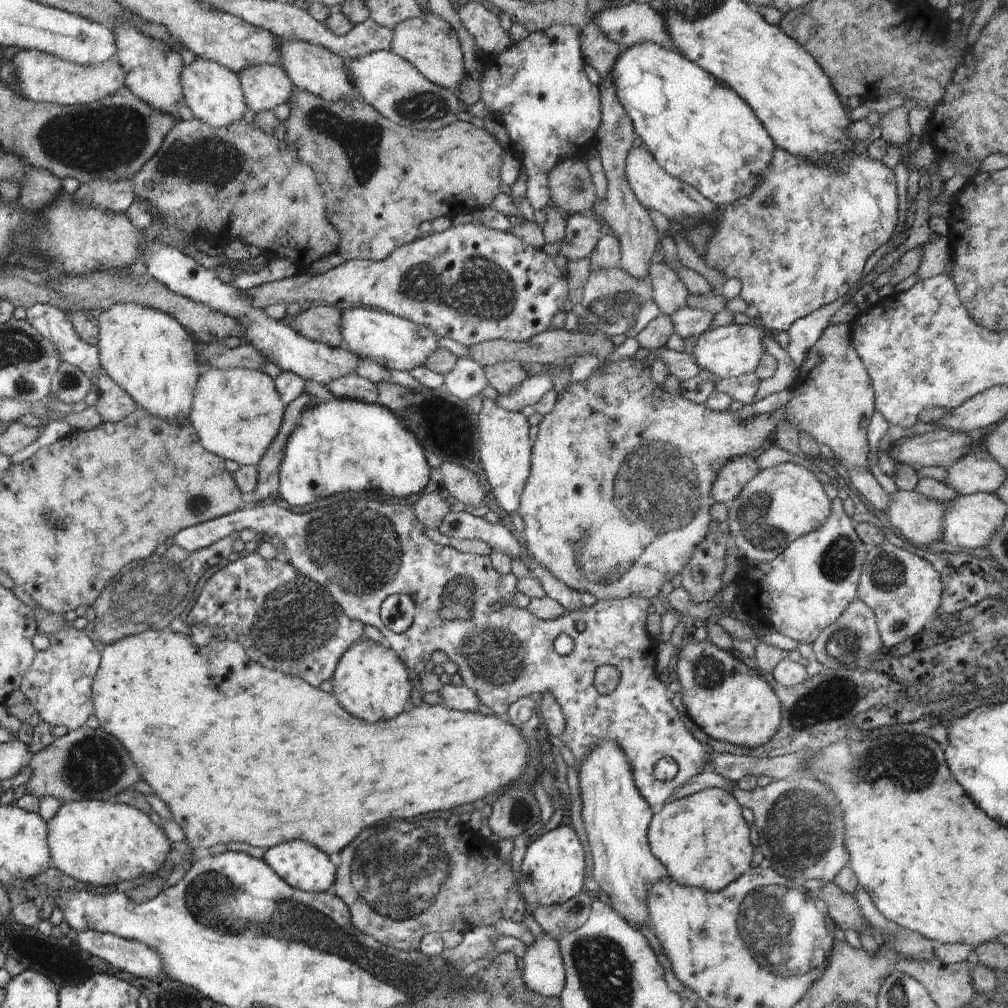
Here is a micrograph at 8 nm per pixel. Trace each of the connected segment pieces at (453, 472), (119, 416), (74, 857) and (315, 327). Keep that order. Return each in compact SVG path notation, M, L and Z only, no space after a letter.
M443 462L440 469L443 484L450 495L460 502L464 502L468 509L471 510L475 506L486 504L484 502L484 498L486 498L485 488L480 484L479 478L474 472L449 462Z
M105 372L98 376L96 386L96 410L103 422L120 422L137 409L137 402Z
M117 800L64 803L47 822L47 841L55 867L84 884L114 886L138 876L156 876L166 862L171 842L147 814Z
M325 305L309 308L291 320L292 328L302 336L332 348L343 347L341 307Z

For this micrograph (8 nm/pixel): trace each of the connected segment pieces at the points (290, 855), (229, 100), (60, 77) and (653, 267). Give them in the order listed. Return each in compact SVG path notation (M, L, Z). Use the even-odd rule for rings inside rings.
M284 842L266 850L263 859L291 887L309 893L328 891L336 876L330 857L308 842Z
M197 58L194 63L183 67L181 85L183 102L192 110L196 119L215 129L244 121L243 116L249 106L239 76L229 68L214 61Z
M22 49L11 61L18 67L20 88L26 99L37 103L79 105L93 103L125 86L125 72L116 58L99 65L81 65L59 56L32 49Z
M656 258L649 265L653 297L664 315L688 307L688 295L680 277L662 260Z

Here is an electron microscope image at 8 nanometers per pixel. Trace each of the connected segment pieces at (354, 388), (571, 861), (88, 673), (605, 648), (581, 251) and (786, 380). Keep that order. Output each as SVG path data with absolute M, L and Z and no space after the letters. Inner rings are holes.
M346 375L333 380L327 386L338 399L378 404L379 390L377 384L362 378L360 375Z
M559 825L534 837L527 846L519 874L519 892L531 908L557 905L573 899L582 889L586 873L584 848L571 825Z
M71 623L62 631L58 628L51 632L54 636L48 636L50 647L36 653L22 679L19 689L39 712L42 721L52 728L63 726L69 731L78 730L86 726L86 720L95 714L93 684L101 656L86 633L86 630L75 630Z
M370 498L344 500L308 514L288 512L276 503L252 509L246 507L177 532L173 536L174 544L192 553L228 537L234 530L240 532L244 528L254 528L258 534L278 536L289 549L292 560L290 563L294 568L330 592L335 602L351 619L378 628L387 638L389 648L402 659L413 678L420 680L425 673L424 666L434 652L444 652L449 660L458 666L458 674L462 677L463 684L476 693L481 704L491 708L500 717L504 717L512 702L516 702L522 696L530 696L533 692L551 694L565 716L561 742L570 748L575 763L584 763L595 745L599 745L605 739L614 741L630 763L634 786L640 796L655 810L664 806L680 785L694 775L704 772L709 756L714 753L690 734L678 714L678 709L672 704L668 687L656 676L658 642L645 627L646 616L649 614L647 610L652 605L651 599L600 599L591 607L584 606L577 611L565 611L559 618L539 619L527 609L509 603L511 597L516 594L518 579L512 573L500 576L488 555L462 553L450 545L445 547L435 543L424 533L426 527L408 506L374 502ZM398 593L410 595L415 602L412 626L405 633L392 632L380 618L382 602ZM579 620L586 624L583 632L576 629L575 624ZM563 632L574 641L574 649L568 656L558 656L553 647L554 640ZM604 664L611 664L620 671L620 682L608 695L598 693L593 683L596 670ZM666 756L674 758L678 764L678 771L671 781L654 777L654 766Z
M590 213L566 215L564 238L559 242L561 254L567 262L588 258L604 235L605 228Z
M773 333L764 336L764 345L767 353L776 359L774 376L764 378L758 385L752 402L756 403L773 393L778 393L790 388L798 378L799 368L794 364L790 354L774 339Z

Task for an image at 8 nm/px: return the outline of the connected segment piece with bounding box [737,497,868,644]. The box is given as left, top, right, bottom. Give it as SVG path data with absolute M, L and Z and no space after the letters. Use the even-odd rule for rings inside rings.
M836 497L831 500L831 513L829 519L826 521L826 524L819 528L813 533L807 534L806 536L797 538L792 544L789 544L783 551L782 554L779 554L774 560L770 562L754 562L748 561L746 558L737 557L739 563L741 564L741 572L739 573L739 582L744 590L744 604L754 610L752 619L758 621L758 624L766 626L767 628L772 628L774 631L783 634L784 636L790 637L791 639L797 640L799 643L812 644L820 633L830 626L835 620L838 620L838 617L846 610L846 607L857 598L857 586L859 583L859 576L861 575L861 570L864 564L864 559L866 558L868 548L865 544L859 539L859 536L856 534L855 528L852 527L850 523L851 518L845 514L844 508L842 507L842 499Z

